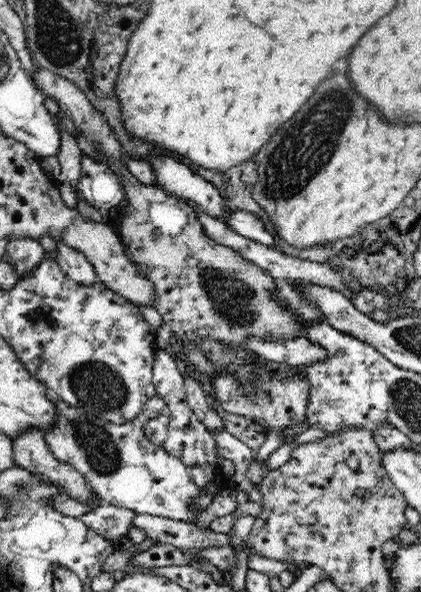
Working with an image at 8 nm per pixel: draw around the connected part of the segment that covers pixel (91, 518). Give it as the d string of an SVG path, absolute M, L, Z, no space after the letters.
M103 503L81 515L80 520L105 538L117 541L118 538L130 536L132 521L136 515L131 509Z

